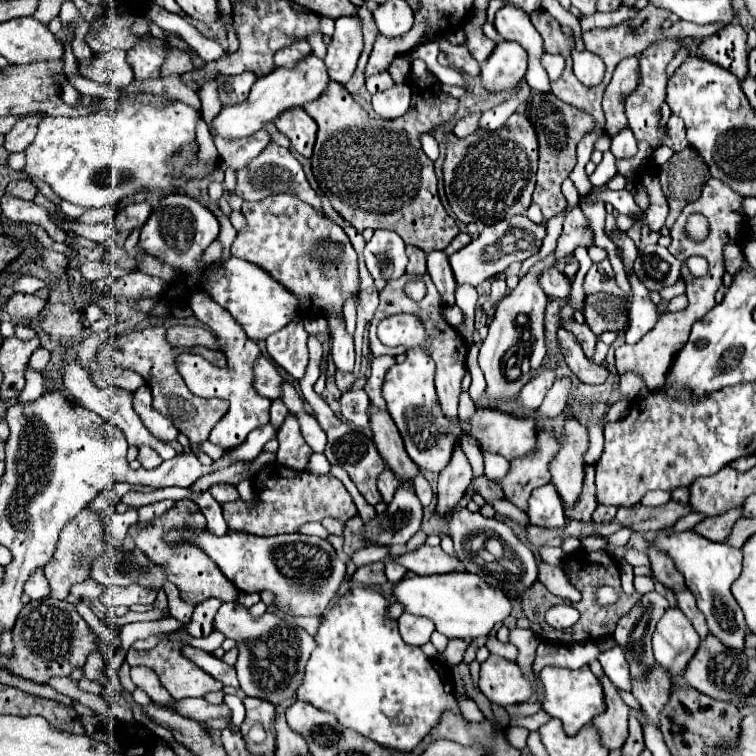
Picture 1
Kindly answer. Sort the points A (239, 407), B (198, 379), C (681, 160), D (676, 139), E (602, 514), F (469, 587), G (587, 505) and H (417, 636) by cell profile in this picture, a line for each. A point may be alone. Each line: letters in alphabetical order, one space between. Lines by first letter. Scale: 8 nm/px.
A B
C
D
E
F
G
H

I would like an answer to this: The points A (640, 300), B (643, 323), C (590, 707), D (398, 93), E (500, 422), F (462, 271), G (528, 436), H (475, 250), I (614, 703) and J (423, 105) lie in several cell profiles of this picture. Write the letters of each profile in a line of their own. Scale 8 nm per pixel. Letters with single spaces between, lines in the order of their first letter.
A B
C
D
E G
F H
I
J

